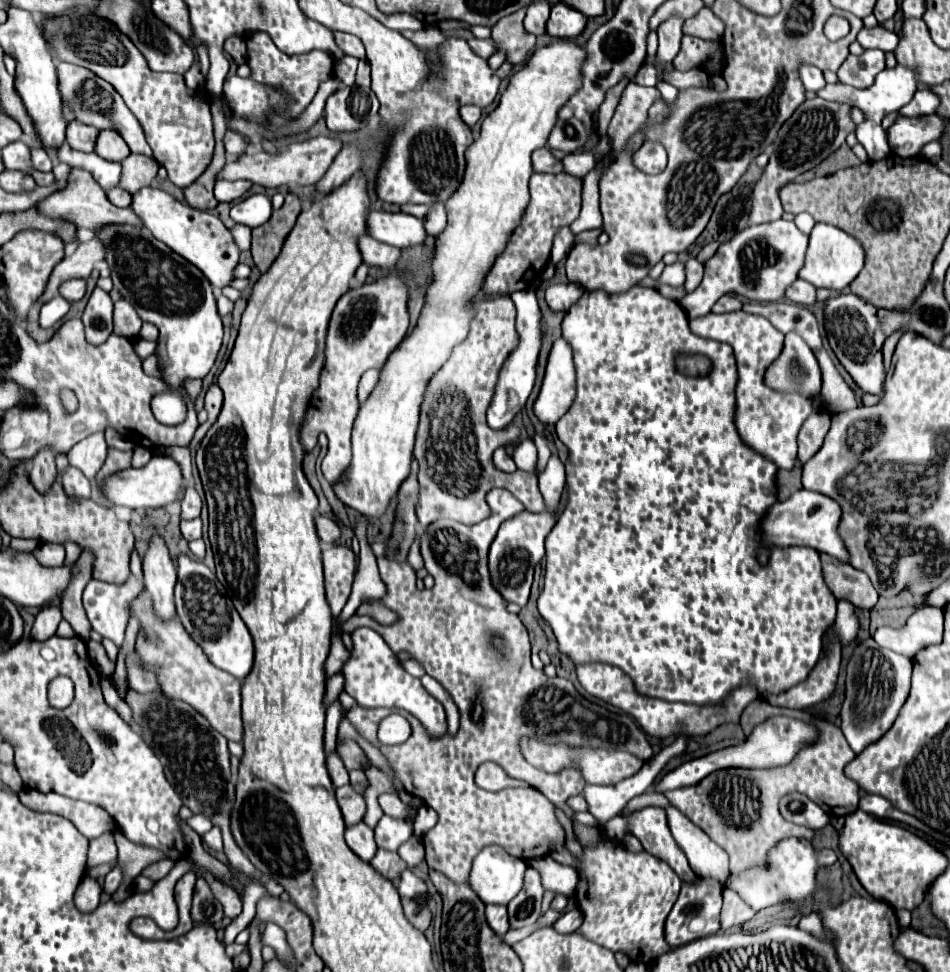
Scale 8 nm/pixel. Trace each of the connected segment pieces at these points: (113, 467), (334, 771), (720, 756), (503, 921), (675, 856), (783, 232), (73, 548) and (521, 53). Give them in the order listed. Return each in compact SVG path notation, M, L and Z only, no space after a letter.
M108 448L108 458L106 458L104 466L100 468L96 482L104 480L112 472L118 472L118 470L128 468L130 466L130 458L132 458L132 450L130 452L122 452L122 450L116 450L116 448Z
M336 752L328 756L326 764L328 764L328 772L330 772L330 778L332 778L332 784L336 788L348 784L348 772L346 772L346 768L344 768L344 764L342 764L342 760L340 760L340 756Z
M786 716L770 718L770 720L762 722L760 726L756 726L756 730L747 737L746 742L738 744L738 746L730 746L730 748L718 750L718 752L712 752L712 754L696 758L692 762L684 762L678 768L670 770L668 774L664 774L660 778L660 782L656 784L654 792L664 794L664 792L674 790L674 788L692 786L692 784L700 782L702 778L706 778L708 774L712 774L716 770L722 770L722 768L774 768L774 766L784 766L784 764L792 762L792 758L796 756L796 752L802 746L812 744L816 740L816 734L818 734L816 728L806 724L806 722L800 722L800 720L794 720L794 718L786 718Z
M486 906L486 920L488 920L488 926L498 932L498 936L504 936L508 932L508 912L506 912L506 906Z
M650 806L634 812L630 818L630 834L640 840L644 850L668 862L668 866L680 876L682 882L696 880L696 874L692 872L682 848L676 844L676 840L672 840L664 808Z
M776 220L776 222L768 222L768 224L758 224L758 226L748 226L740 232L736 232L734 236L734 252L726 252L726 256L718 256L718 272L704 272L704 280L702 284L686 294L680 300L680 306L686 310L688 318L698 318L710 312L710 308L714 306L714 302L724 296L724 294L740 294L746 296L750 300L758 300L758 302L776 302L784 298L784 290L798 278L798 270L804 264L804 254L808 248L808 236L802 234L794 222L786 222L786 220Z
M65 542L64 547L66 551L64 564L71 565L75 563L82 552L80 546L73 542Z
M518 10L510 16L504 16L496 26L492 26L492 40L496 42L496 48L506 54L506 62L520 64L528 58L528 54L534 50L536 36L530 32L520 32L524 20L524 10Z

